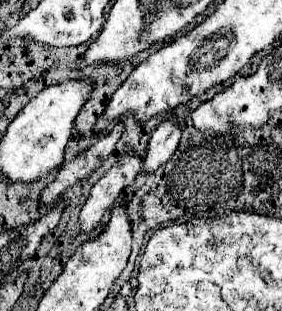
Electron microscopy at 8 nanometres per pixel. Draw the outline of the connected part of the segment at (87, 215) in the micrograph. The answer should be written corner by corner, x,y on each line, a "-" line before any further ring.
124,153
116,165
112,165
102,179
92,187
90,197
86,199
80,211
80,225
84,233
90,233
102,221
104,213
116,203
118,195
134,181
142,169
142,159
130,153

